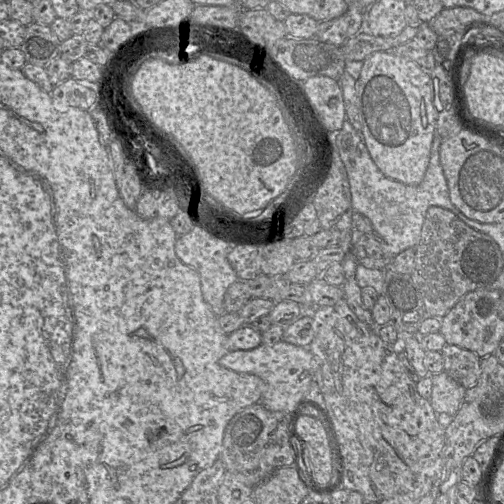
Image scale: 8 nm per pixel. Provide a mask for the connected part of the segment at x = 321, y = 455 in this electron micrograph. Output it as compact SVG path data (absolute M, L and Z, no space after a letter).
M294 416L291 428L301 441L301 451L311 480L326 485L333 476L333 470L322 425L308 416Z

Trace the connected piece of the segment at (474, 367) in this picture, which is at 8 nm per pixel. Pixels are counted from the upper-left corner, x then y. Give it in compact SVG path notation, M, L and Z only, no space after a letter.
M447 343L440 352L448 375L465 389L476 384L481 373L481 359L475 353Z

